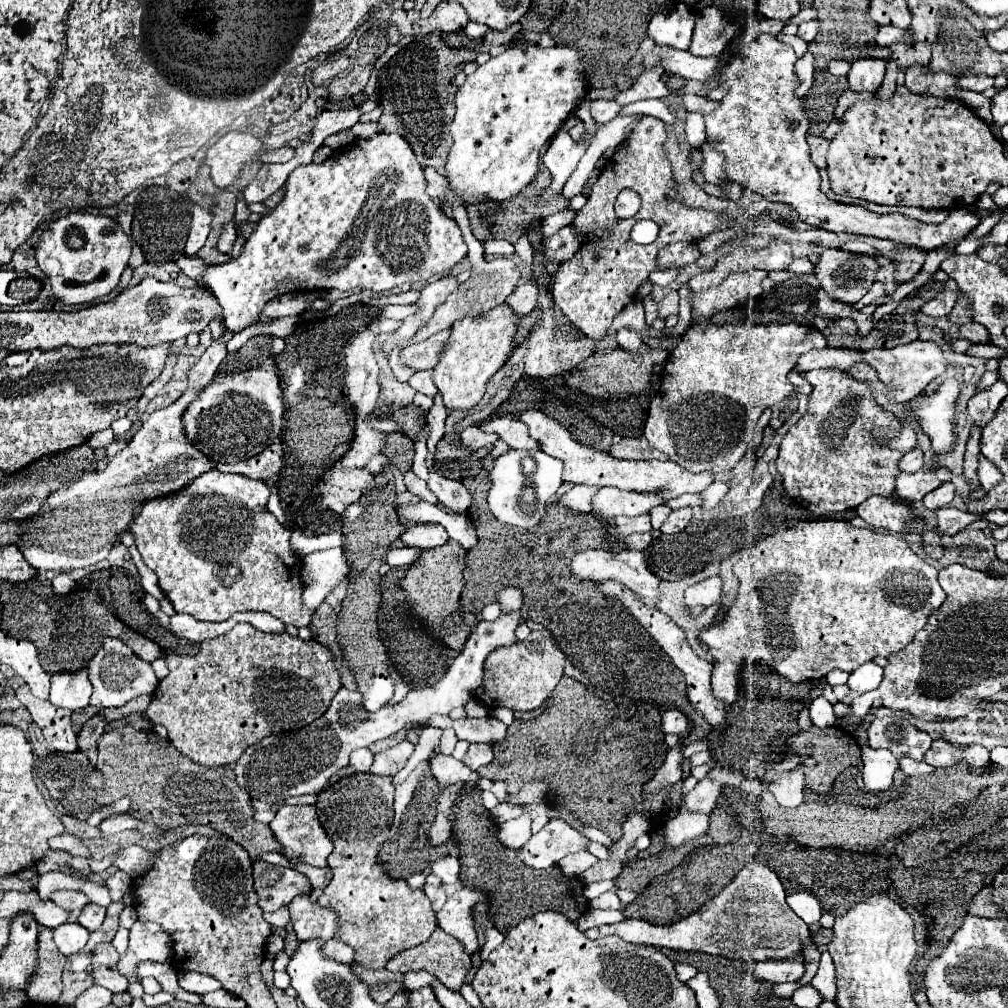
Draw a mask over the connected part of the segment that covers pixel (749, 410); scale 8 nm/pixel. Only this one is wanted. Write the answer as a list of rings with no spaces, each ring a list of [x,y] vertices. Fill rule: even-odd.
[[[759,269],[737,271],[719,287],[691,293],[693,311],[697,311],[701,319],[691,325],[669,355],[665,371],[661,373],[661,387],[651,401],[645,423],[645,437],[651,447],[665,451],[673,463],[691,473],[709,471],[716,477],[715,481],[725,481],[729,485],[719,506],[725,505],[731,519],[747,517],[758,509],[774,481],[773,477],[771,482],[757,481],[753,477],[754,465],[747,465],[743,459],[751,443],[753,425],[765,409],[797,395],[797,389],[789,383],[787,375],[795,369],[799,355],[809,349],[827,347],[823,333],[811,325],[789,322],[760,324],[759,327],[719,327],[703,319],[711,311],[725,311],[759,297],[763,279],[765,271]]]

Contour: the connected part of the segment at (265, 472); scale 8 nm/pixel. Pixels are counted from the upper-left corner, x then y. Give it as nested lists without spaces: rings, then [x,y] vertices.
[[[271,445],[271,447],[267,447],[267,451],[259,453],[257,457],[251,457],[249,461],[241,461],[235,465],[227,465],[227,463],[217,465],[217,469],[223,473],[241,473],[249,479],[263,479],[263,481],[277,475],[283,467],[285,467],[285,463],[283,463],[281,445]]]

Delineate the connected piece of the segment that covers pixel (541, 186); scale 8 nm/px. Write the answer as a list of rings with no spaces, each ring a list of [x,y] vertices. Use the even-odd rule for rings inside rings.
[[[541,153],[541,167],[539,173],[535,175],[535,179],[527,185],[527,189],[523,189],[521,193],[517,193],[515,197],[511,197],[511,201],[487,201],[483,199],[479,205],[467,205],[467,215],[471,221],[471,231],[479,241],[489,241],[489,239],[505,239],[509,243],[517,243],[517,239],[527,231],[527,225],[545,219],[547,215],[553,215],[557,211],[563,211],[569,201],[559,193],[547,201],[541,201],[541,195],[549,189],[551,185],[551,173],[549,169],[543,165],[543,153]]]

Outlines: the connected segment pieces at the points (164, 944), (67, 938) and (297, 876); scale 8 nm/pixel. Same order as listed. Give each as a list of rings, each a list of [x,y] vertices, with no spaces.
[[[137,921],[129,931],[129,947],[119,957],[117,969],[129,982],[139,982],[137,965],[153,959],[158,959],[159,963],[171,962],[171,937],[157,925]]]
[[[65,923],[53,929],[53,941],[63,955],[79,953],[89,939],[89,931],[79,923]]]
[[[265,861],[253,863],[253,879],[259,895],[259,907],[263,911],[277,911],[283,905],[289,905],[297,895],[311,891],[309,879],[299,871],[269,865]]]

